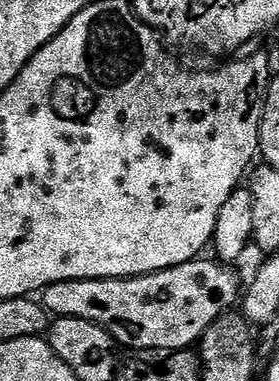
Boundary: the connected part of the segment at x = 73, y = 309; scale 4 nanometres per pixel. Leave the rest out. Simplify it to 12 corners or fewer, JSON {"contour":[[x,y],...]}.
{"contour":[[198,257],[134,279],[43,292],[53,317],[122,348],[184,351],[243,291]]}

